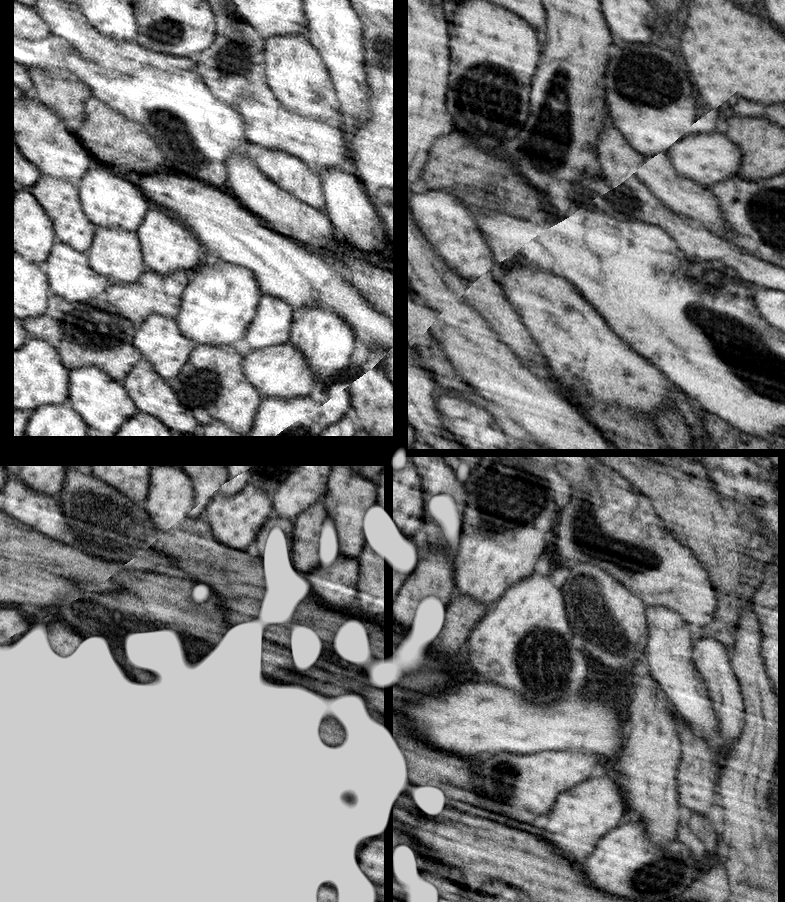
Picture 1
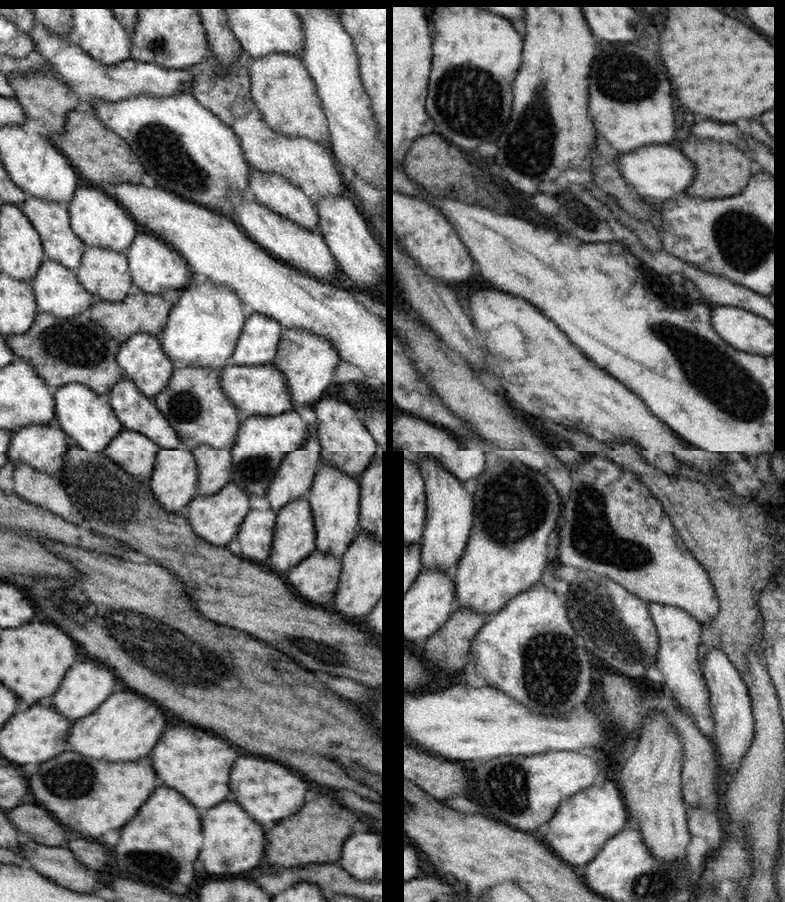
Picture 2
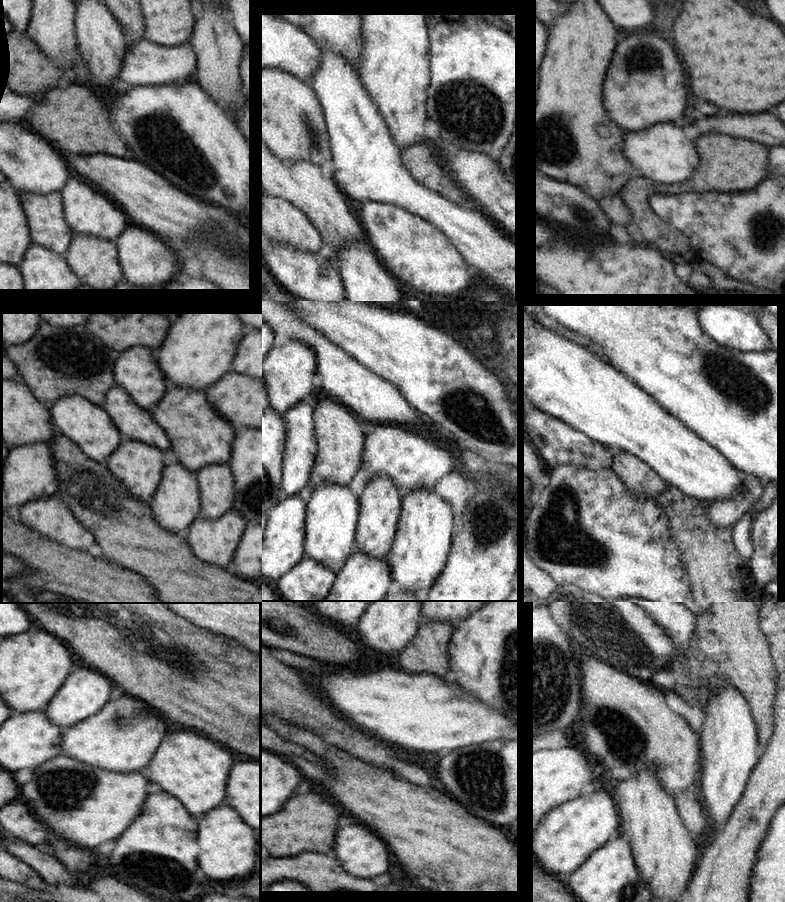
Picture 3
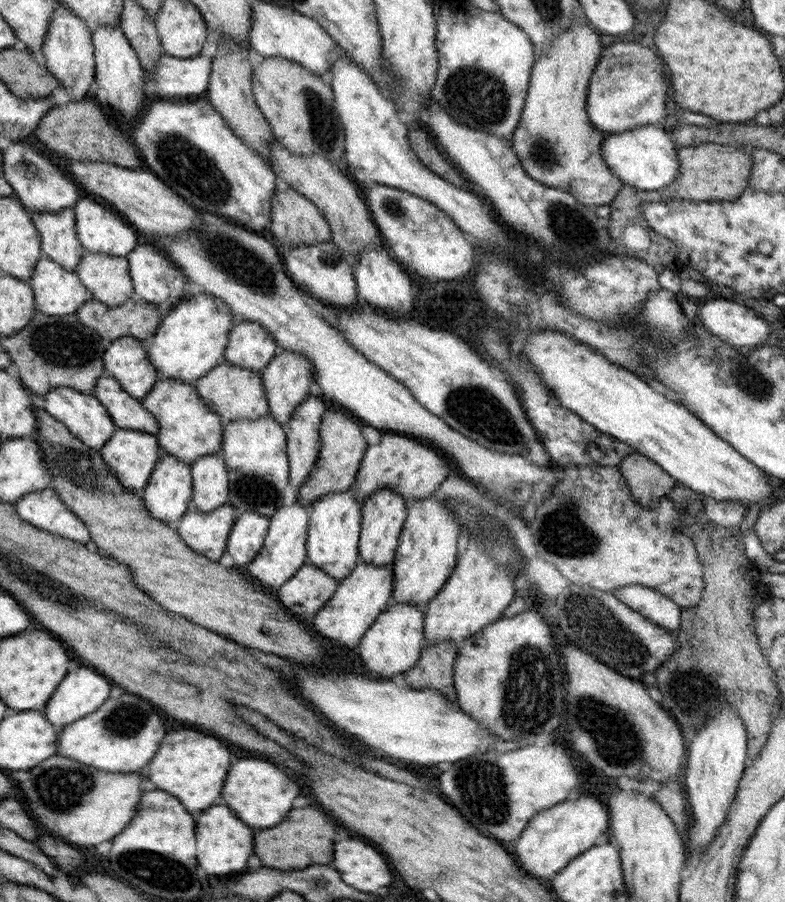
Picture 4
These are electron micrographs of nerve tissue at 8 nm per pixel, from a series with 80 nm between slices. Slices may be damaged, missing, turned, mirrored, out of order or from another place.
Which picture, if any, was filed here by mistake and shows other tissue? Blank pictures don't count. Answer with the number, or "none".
none

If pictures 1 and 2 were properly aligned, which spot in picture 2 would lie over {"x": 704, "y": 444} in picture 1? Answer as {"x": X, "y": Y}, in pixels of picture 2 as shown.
{"x": 689, "y": 455}

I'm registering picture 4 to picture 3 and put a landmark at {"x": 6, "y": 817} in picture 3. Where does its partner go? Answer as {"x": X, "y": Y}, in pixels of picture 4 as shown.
{"x": 10, "y": 815}

